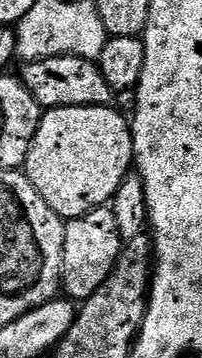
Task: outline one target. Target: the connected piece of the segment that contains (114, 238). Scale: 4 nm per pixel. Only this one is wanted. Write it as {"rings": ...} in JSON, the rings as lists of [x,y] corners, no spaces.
{"rings":[[[112,207],[96,208],[86,216],[68,221],[65,225],[61,259],[61,288],[64,295],[73,302],[91,299],[113,273],[113,267],[121,257],[122,247],[123,241]]]}

